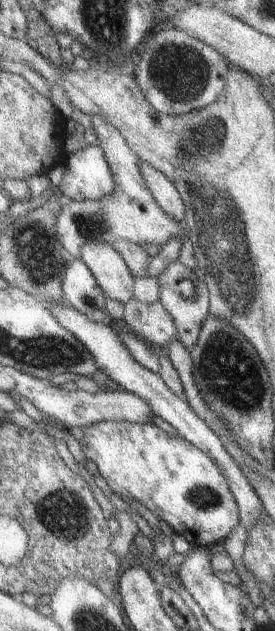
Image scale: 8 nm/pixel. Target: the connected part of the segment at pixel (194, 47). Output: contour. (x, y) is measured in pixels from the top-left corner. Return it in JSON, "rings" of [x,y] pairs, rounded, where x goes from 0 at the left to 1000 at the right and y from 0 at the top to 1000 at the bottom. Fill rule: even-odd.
{"rings":[[[604,41],[556,48],[524,62],[524,73],[520,84],[491,89],[484,120],[567,177],[658,184],[731,174],[796,158],[796,149],[811,146],[840,105],[789,79],[673,51]]]}

